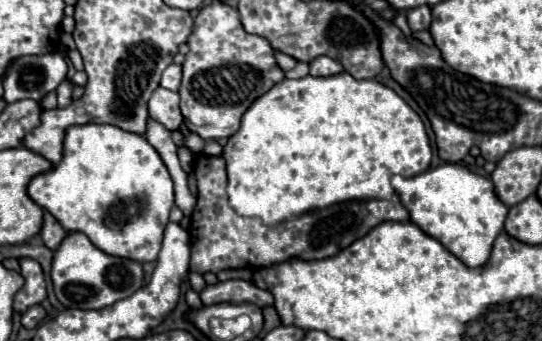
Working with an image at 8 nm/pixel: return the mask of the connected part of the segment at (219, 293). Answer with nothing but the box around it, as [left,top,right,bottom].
[199,280,273,306]

